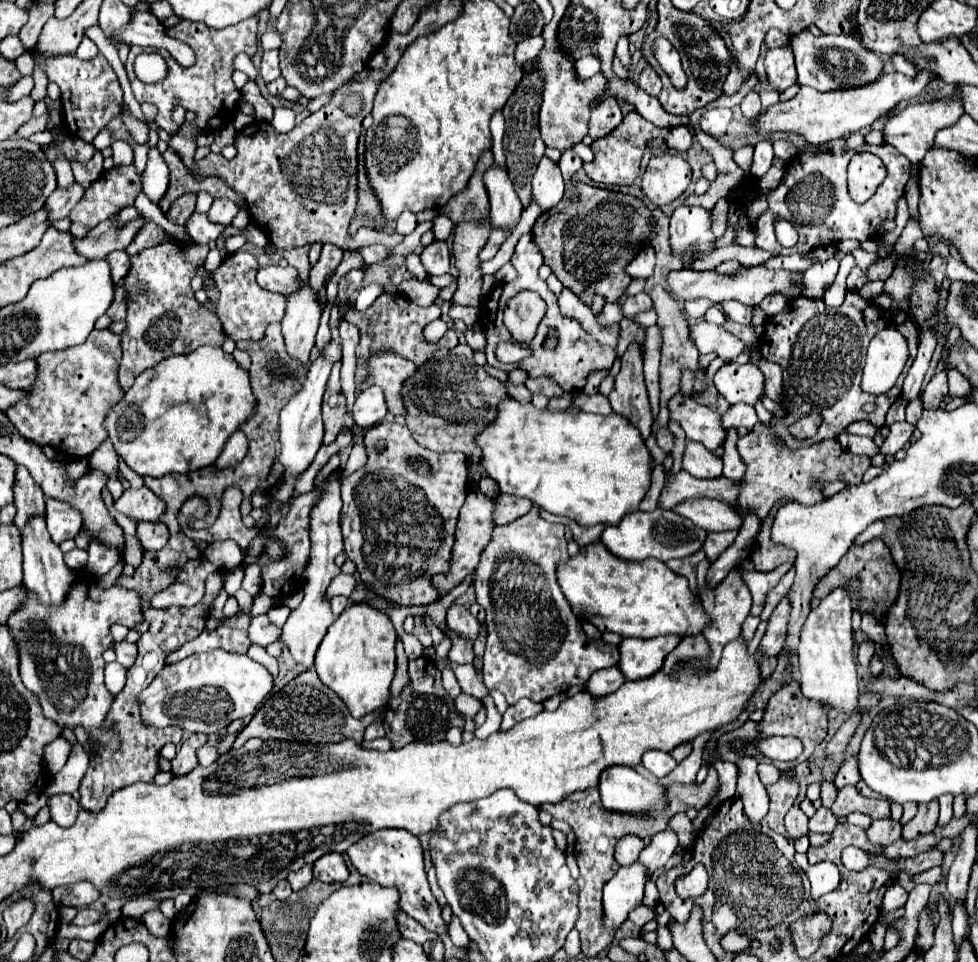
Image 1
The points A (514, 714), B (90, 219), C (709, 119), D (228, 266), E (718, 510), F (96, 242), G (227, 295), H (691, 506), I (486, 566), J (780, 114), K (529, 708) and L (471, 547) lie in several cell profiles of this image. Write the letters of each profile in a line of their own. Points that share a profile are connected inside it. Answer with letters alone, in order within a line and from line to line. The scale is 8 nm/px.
A K
B
C
D G
E H
F
I
J
L

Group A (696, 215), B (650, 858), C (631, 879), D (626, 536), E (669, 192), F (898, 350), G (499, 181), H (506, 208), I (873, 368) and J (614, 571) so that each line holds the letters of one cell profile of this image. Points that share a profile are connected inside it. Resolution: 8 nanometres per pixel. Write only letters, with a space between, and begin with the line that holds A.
A
B
C
D
E
F I
G H
J

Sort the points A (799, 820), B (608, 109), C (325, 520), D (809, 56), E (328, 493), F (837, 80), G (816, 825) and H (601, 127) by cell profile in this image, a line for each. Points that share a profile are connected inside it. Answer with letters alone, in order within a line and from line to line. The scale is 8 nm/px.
A
B H
C E
D F
G

